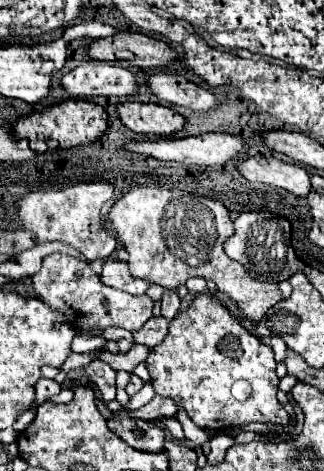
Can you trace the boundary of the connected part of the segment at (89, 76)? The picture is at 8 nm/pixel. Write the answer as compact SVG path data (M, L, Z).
M91 61L65 73L61 77L61 87L71 97L79 99L89 99L97 95L127 99L137 91L135 77L125 67L109 63L91 63Z

